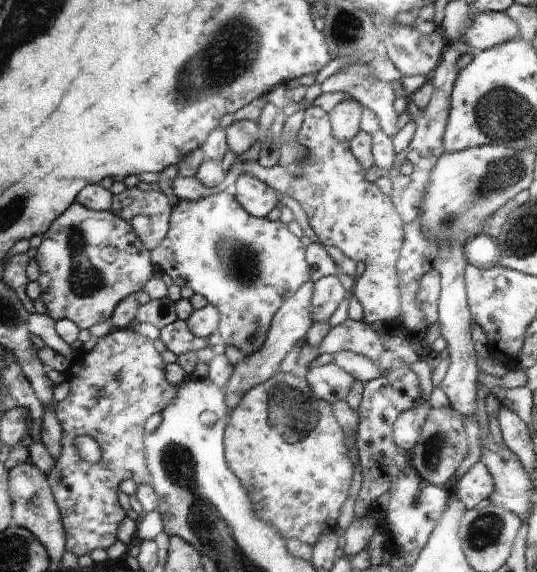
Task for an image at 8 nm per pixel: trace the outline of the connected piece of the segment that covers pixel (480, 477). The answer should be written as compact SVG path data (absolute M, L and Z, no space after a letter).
M478 461L462 478L456 480L453 491L462 500L466 509L473 509L482 500L489 498L493 488L494 480L490 472L482 461Z

